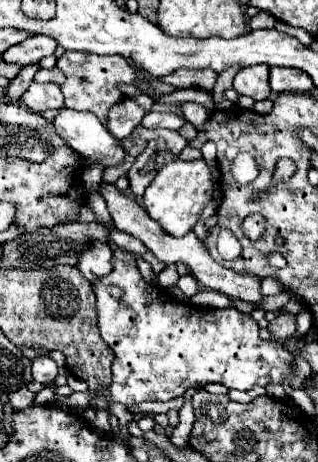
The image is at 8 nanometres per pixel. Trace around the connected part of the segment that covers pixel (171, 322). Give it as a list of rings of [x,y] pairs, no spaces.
[[[113,251],[113,271],[93,283],[97,295],[99,331],[105,343],[115,351],[111,401],[125,407],[133,407],[143,401],[169,401],[183,395],[187,389],[205,387],[207,383],[221,383],[229,389],[253,389],[267,385],[291,385],[295,379],[295,357],[279,341],[263,341],[259,337],[259,325],[249,313],[241,313],[235,307],[205,309],[187,307],[185,303],[171,299],[159,285],[149,285],[141,277],[135,257],[127,251]]]

